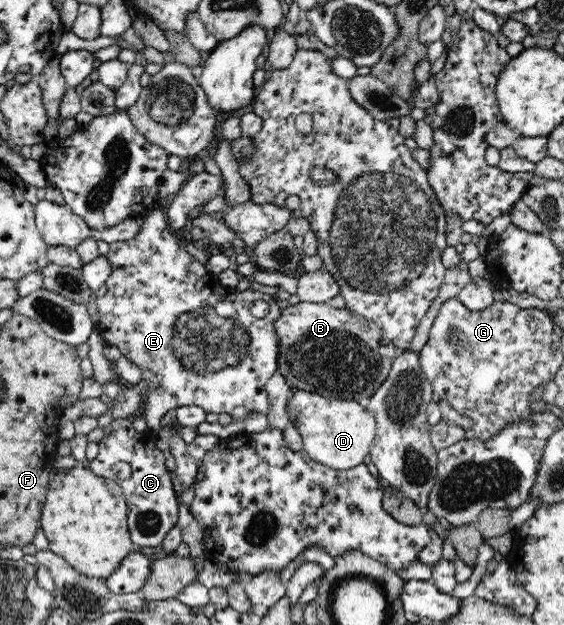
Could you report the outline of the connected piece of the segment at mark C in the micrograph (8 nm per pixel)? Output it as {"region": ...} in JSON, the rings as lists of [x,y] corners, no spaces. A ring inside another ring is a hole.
{"region":[[[113,418],[112,422],[103,427],[103,438],[99,443],[99,452],[89,468],[100,477],[113,479],[124,492],[127,509],[127,526],[133,545],[138,547],[157,548],[162,546],[166,534],[178,523],[178,500],[172,485],[173,474],[166,468],[164,454],[156,446],[156,431],[147,428],[144,431],[134,430],[133,418]]]}

